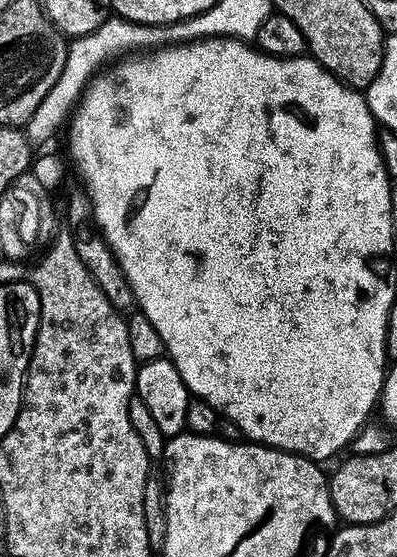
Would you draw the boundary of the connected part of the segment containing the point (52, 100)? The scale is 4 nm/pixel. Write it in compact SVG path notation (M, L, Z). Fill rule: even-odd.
M112 17L104 20L93 35L74 38L68 44L68 51L65 69L62 76L54 85L53 90L45 97L44 103L37 109L37 114L28 122L25 132L34 148L47 143L53 138L61 126L68 124L72 113L78 108L83 95L87 92L91 82L94 80L94 73L98 72L99 65L108 61L125 51L125 47L133 47L140 43L142 33L145 33L144 26L135 25L130 21L124 21L120 17Z

